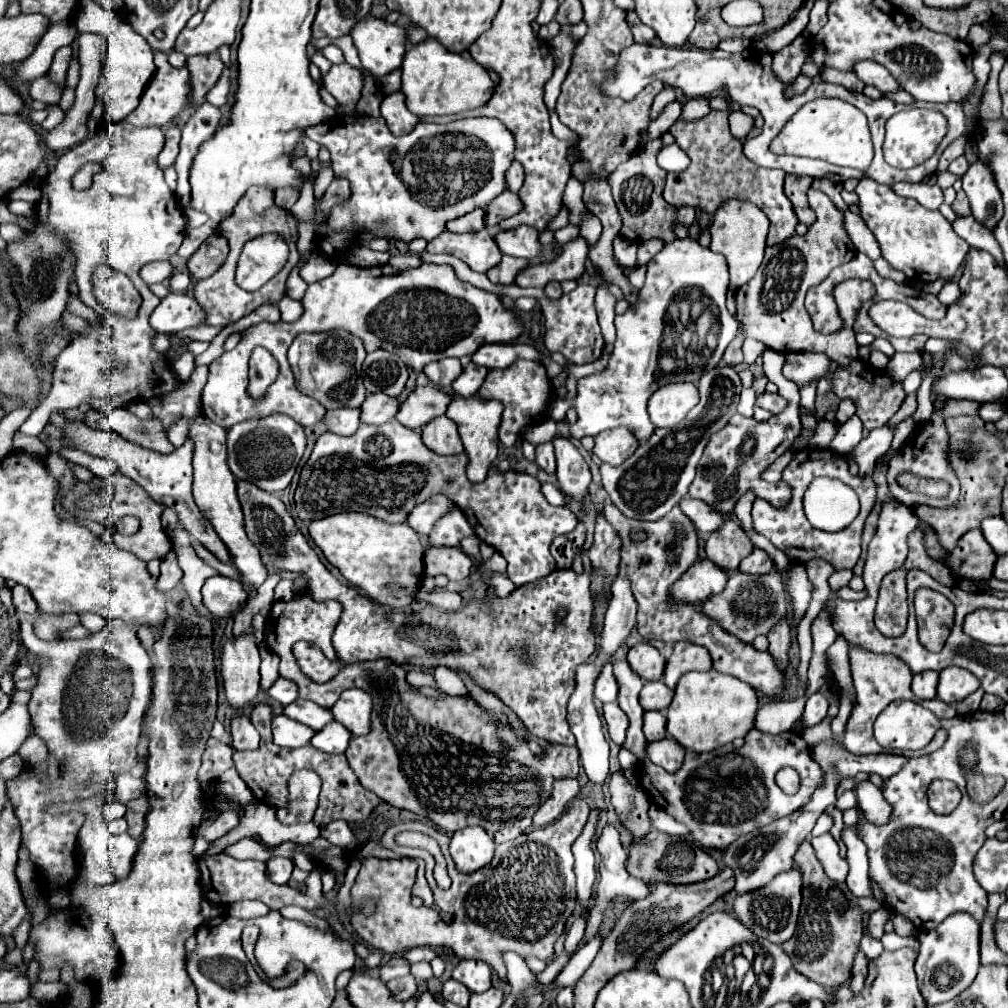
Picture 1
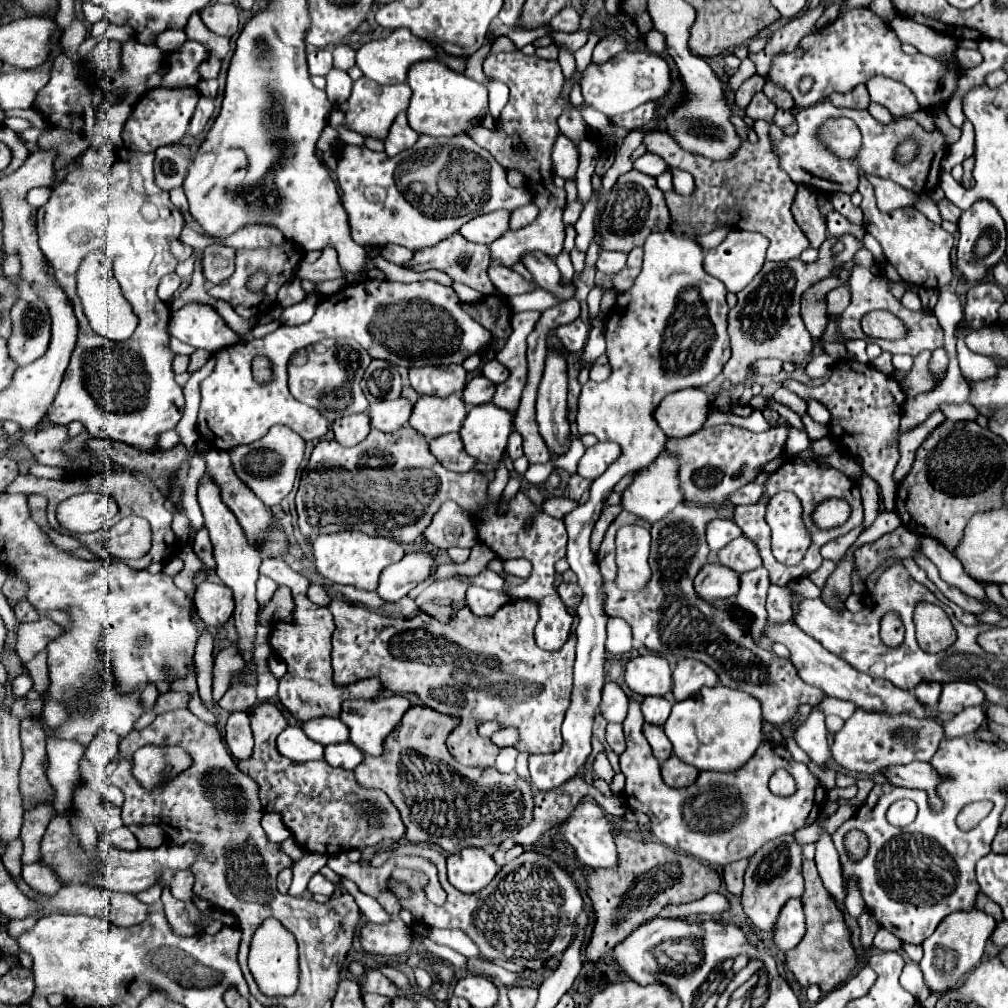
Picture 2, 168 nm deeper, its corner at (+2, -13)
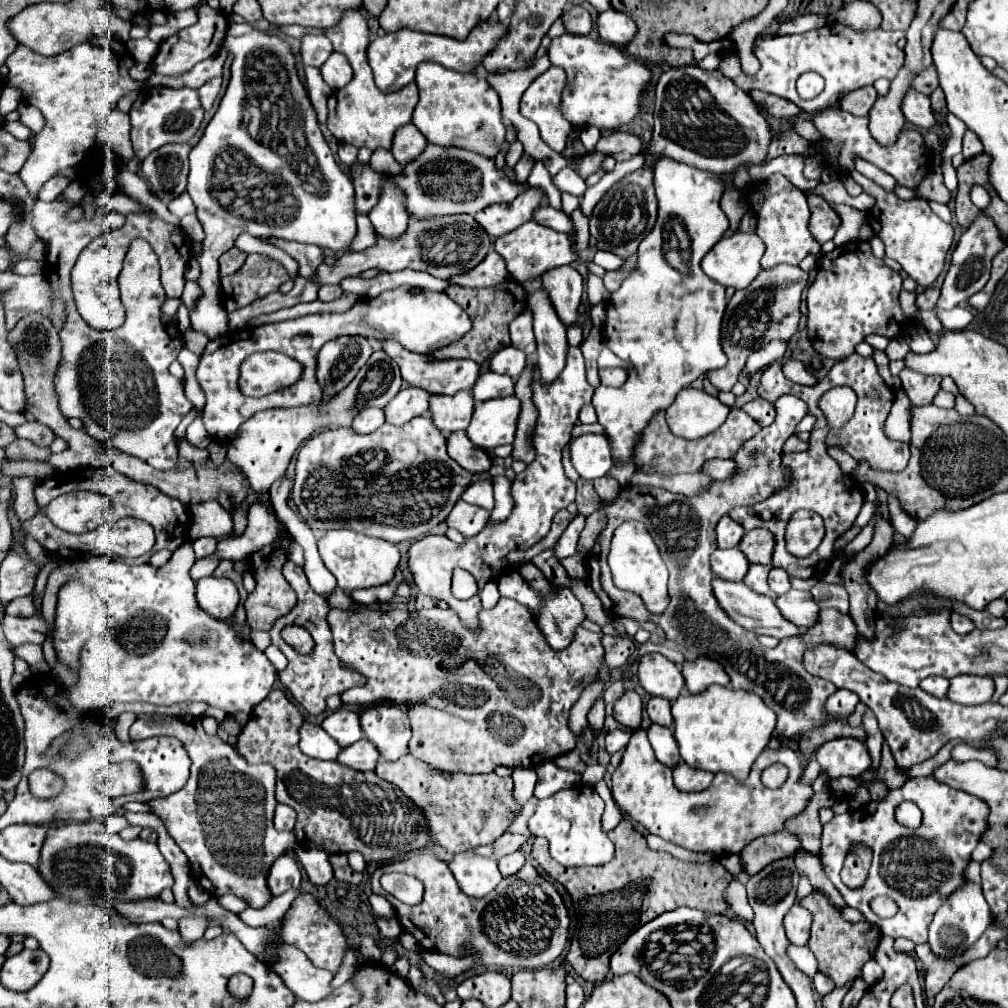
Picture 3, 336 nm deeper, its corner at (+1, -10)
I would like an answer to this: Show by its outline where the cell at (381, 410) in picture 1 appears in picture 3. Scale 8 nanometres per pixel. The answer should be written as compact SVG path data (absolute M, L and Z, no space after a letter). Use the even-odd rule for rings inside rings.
M402 388L390 404L386 404L384 414L386 422L394 426L402 426L410 422L416 416L422 416L428 410L428 398L430 394L422 392L420 388Z

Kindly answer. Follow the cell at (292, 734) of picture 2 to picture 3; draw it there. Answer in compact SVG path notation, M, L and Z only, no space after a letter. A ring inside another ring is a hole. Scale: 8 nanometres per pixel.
M304 722L298 734L300 734L300 748L306 756L318 758L318 760L336 760L340 746L320 726L312 722Z

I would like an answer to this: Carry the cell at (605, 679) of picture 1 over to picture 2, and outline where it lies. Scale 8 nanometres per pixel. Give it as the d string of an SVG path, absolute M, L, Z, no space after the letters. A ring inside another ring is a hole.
M609 681L603 687L603 699L601 699L601 713L609 723L623 723L629 711L629 697L623 693L623 689Z

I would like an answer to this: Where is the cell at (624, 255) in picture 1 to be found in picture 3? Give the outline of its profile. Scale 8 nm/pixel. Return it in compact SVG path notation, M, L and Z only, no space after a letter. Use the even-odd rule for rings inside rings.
M596 250L596 254L594 254L594 264L602 266L604 270L618 270L618 268L624 264L624 260L622 260L620 256L612 254L612 252Z

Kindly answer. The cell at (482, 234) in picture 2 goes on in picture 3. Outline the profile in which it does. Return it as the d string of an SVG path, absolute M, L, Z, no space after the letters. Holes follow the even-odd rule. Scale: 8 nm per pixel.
M528 188L512 204L492 204L482 212L478 212L474 220L482 224L488 236L498 238L528 222L532 218L534 208L542 202L542 198L544 198L542 188Z

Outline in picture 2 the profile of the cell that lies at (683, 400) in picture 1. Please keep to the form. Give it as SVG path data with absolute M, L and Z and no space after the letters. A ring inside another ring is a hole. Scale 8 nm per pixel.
M701 389L669 393L655 411L655 419L667 437L687 437L703 427L711 413L711 399Z

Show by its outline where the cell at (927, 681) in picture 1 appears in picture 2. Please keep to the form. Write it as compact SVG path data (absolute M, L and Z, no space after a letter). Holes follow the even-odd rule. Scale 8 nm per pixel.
M923 681L923 683L919 683L915 687L915 695L917 695L917 699L921 699L921 703L929 703L929 707L935 707L939 703L941 683L935 683L935 681L927 683L927 681Z

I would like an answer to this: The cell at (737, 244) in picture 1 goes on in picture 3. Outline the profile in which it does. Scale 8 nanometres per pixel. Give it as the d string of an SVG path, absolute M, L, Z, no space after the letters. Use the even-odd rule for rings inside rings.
M736 232L730 238L722 238L702 260L702 270L712 276L722 286L732 286L736 290L750 286L750 282L760 272L760 258L764 254L764 244L754 232Z

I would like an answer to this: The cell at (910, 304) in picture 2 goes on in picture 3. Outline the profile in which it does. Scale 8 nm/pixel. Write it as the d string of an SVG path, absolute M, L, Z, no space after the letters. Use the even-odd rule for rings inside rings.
M980 212L978 218L964 230L964 234L960 236L958 240L958 246L956 250L952 252L952 264L948 268L948 274L944 278L944 284L942 284L942 294L940 294L940 300L936 302L936 306L932 310L926 310L926 312L920 312L920 320L922 320L922 326L940 336L944 332L944 326L942 322L938 320L938 314L936 310L938 308L954 308L956 304L968 300L972 294L980 292L984 288L984 284L988 282L990 278L990 268L992 268L992 260L994 256L1006 248L1006 242L1002 240L1002 234L998 232L998 226L994 224L994 220L990 220L990 216L986 216L986 212Z

